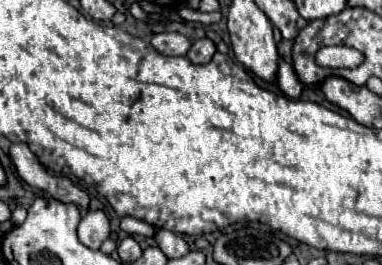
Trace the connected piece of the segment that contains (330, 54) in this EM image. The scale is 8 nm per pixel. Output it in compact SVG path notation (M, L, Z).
M323 46L317 56L317 64L323 68L355 68L363 62L363 54L359 54L353 48L333 48Z

